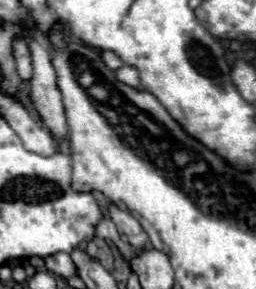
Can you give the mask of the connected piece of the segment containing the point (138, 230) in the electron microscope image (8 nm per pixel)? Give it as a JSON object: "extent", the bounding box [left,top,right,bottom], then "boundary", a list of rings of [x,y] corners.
{"extent":[108,203,150,251],"boundary":[[[110,203],[110,205],[108,205],[108,215],[110,215],[110,219],[116,223],[118,233],[120,233],[134,249],[140,251],[140,249],[146,249],[146,247],[150,245],[148,235],[144,233],[144,229],[140,227],[140,223],[138,223],[130,213],[118,209],[114,203]]]}

